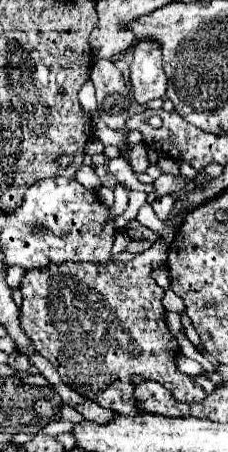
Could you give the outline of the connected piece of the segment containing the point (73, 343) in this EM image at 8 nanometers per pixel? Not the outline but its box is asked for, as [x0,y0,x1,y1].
[19,239,205,415]

